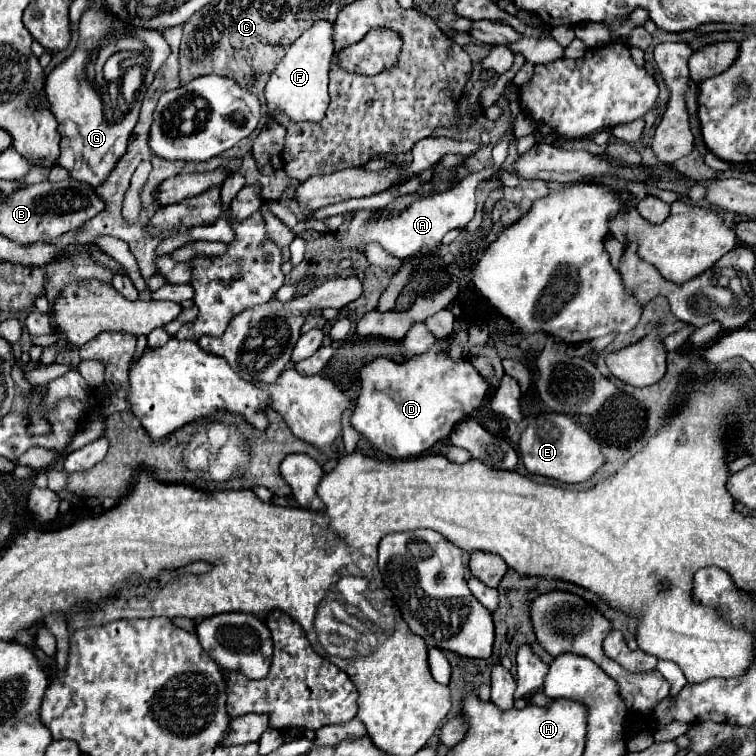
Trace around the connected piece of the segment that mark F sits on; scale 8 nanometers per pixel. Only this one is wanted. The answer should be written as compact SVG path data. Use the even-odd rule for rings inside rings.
M316 22L316 26L308 28L284 54L284 58L278 62L276 70L270 74L270 80L266 84L266 102L268 102L268 114L266 120L274 120L274 110L280 114L292 118L292 120L310 120L318 122L324 118L324 112L328 108L330 96L328 96L328 68L330 58L334 52L332 46L332 26L330 22Z

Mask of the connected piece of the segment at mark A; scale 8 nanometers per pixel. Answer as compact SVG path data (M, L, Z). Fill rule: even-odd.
M502 138L500 142L496 142L496 146L492 148L492 156L494 156L494 166L486 168L478 173L465 177L456 186L441 193L433 193L432 196L424 196L424 198L416 198L412 202L410 208L406 208L402 214L392 216L392 218L376 218L374 210L358 210L356 216L350 222L344 222L338 232L336 232L336 240L344 246L344 248L356 248L362 250L366 244L370 242L378 242L382 244L382 248L386 252L390 252L396 258L410 258L416 256L418 252L428 252L434 250L442 236L454 228L464 228L476 212L475 191L478 183L485 177L491 177L498 173L502 168L504 160L506 160L506 148L508 148L508 138Z

